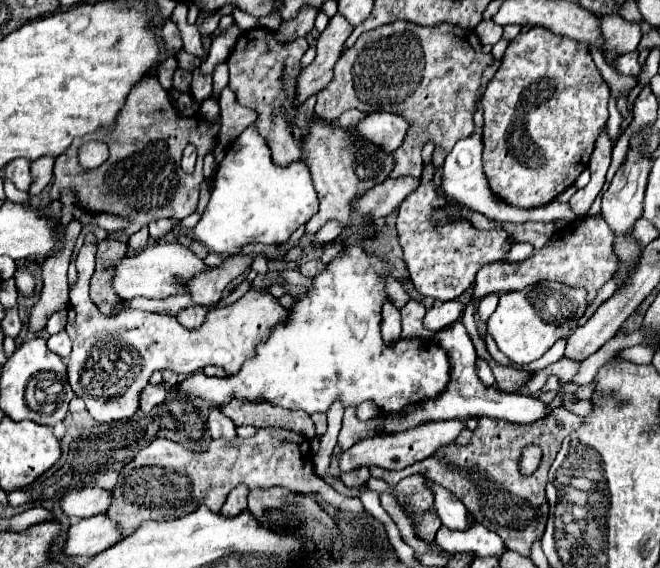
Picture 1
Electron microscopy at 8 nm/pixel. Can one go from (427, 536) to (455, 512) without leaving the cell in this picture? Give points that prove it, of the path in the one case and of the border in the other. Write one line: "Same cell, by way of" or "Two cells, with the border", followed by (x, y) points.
Two cells, with the border (426, 478), (426, 486), (433, 492), (434, 495), (434, 512), (438, 515), (438, 518), (442, 521), (443, 525)

